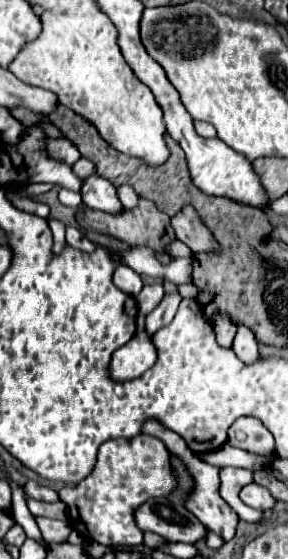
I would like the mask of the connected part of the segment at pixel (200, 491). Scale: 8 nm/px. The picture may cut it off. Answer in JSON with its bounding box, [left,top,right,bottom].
[142,418,239,542]

